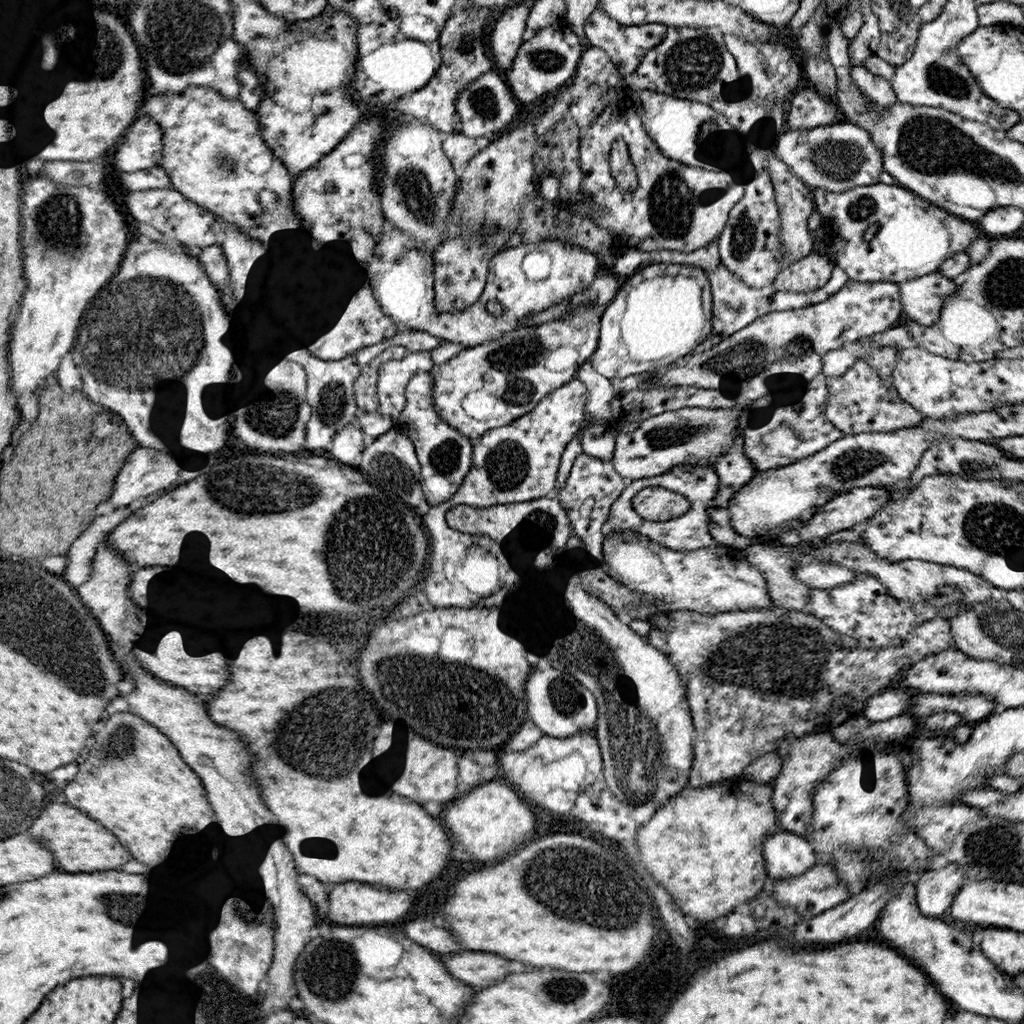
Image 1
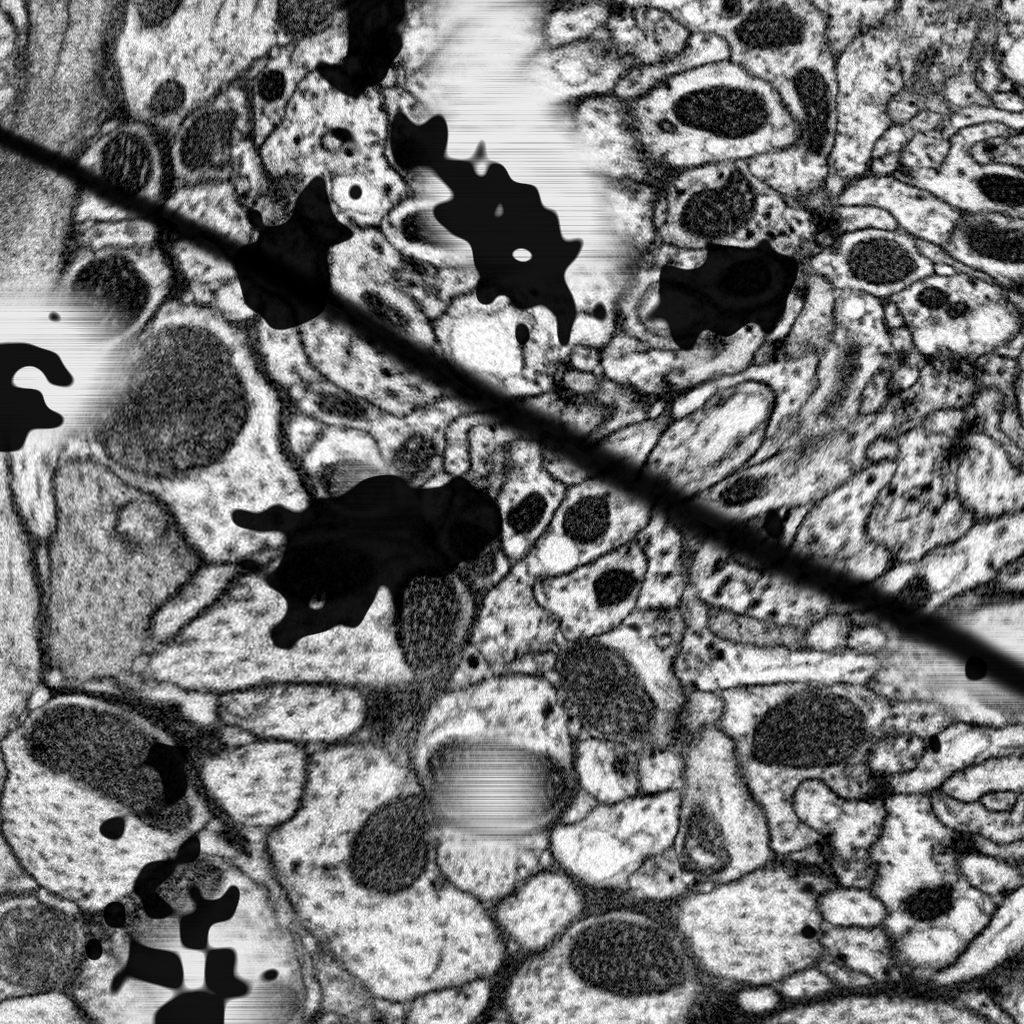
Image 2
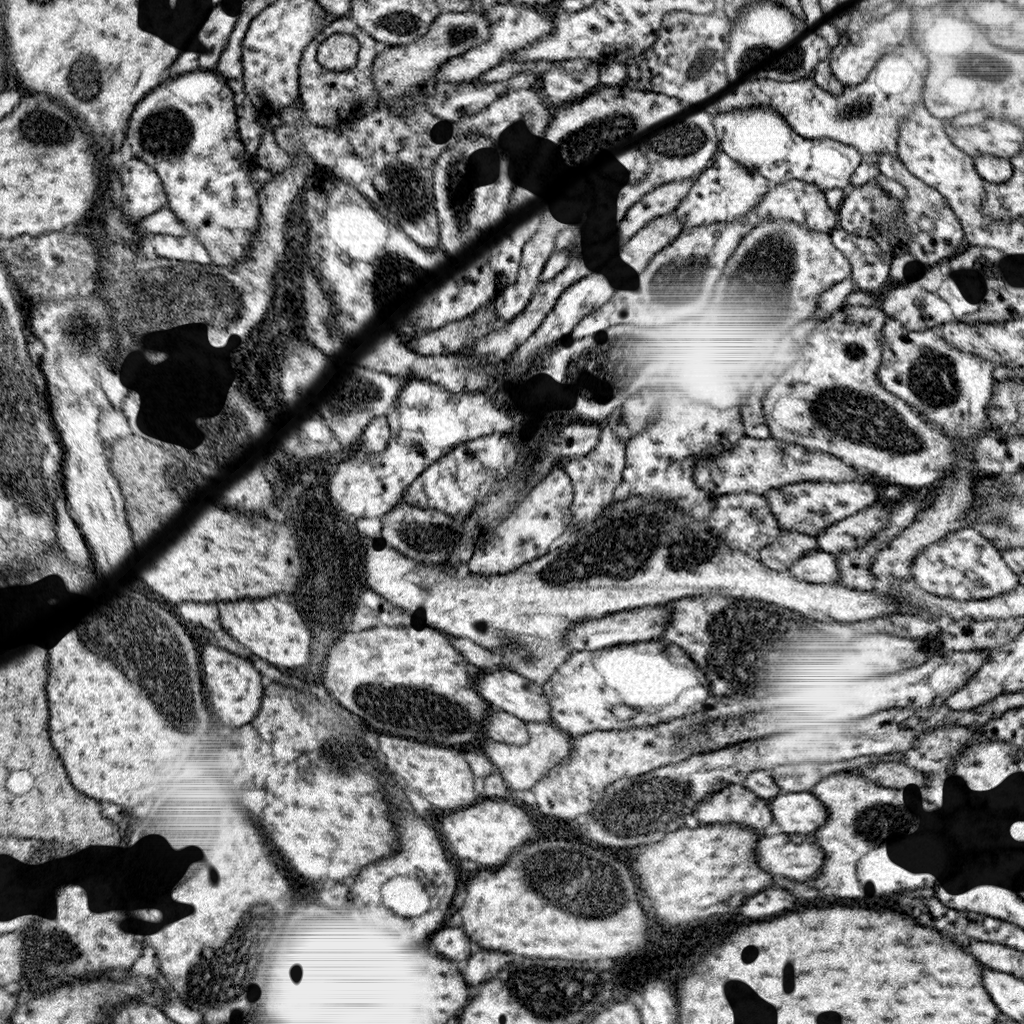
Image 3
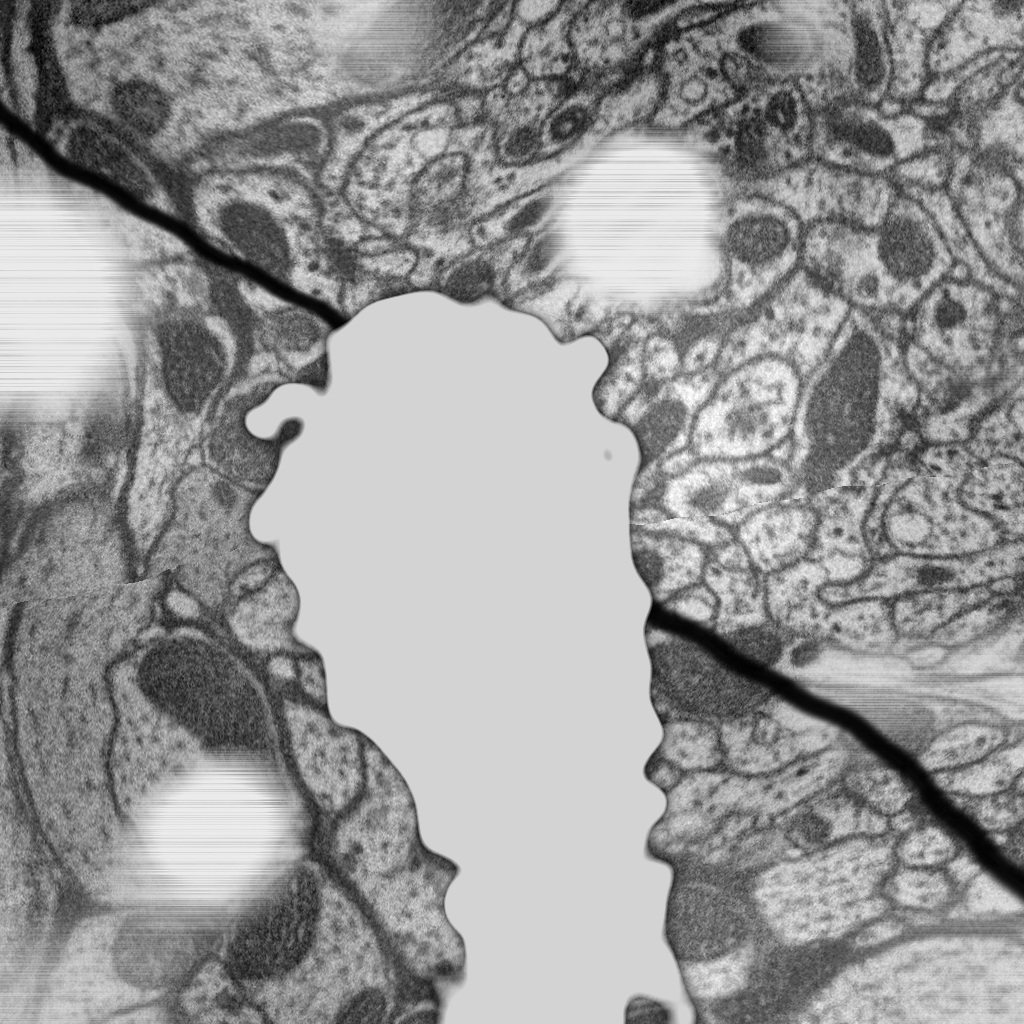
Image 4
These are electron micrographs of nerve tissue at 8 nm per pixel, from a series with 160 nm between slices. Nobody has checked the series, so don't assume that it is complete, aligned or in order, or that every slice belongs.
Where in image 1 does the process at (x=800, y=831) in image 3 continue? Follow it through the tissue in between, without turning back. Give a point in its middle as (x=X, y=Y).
(x=785, y=856)

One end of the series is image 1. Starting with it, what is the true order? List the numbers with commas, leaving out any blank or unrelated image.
1, 2, 4, 3

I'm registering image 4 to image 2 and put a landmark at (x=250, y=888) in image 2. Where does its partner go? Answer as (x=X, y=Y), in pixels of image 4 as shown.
(x=338, y=887)

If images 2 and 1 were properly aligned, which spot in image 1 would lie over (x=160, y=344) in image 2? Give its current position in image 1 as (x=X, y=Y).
(x=137, y=296)

